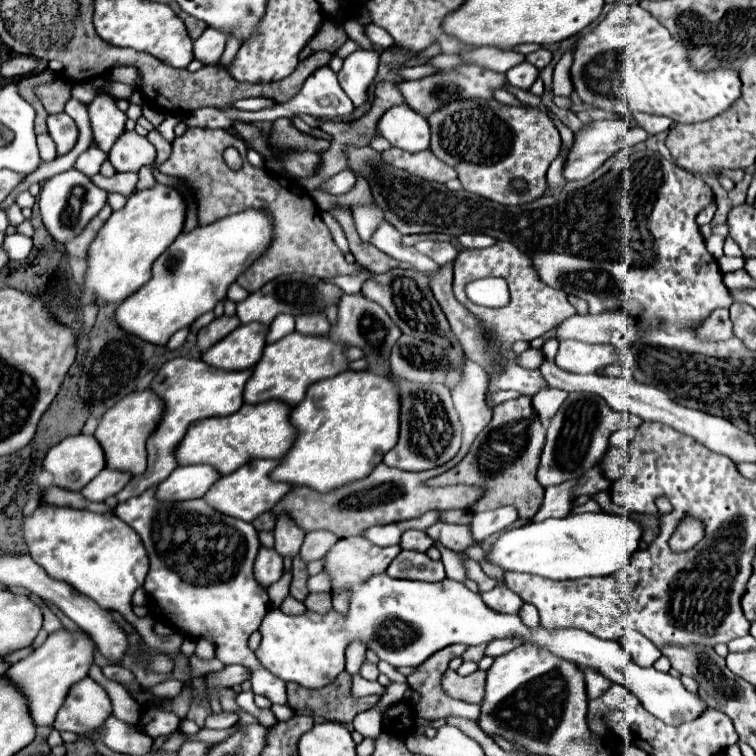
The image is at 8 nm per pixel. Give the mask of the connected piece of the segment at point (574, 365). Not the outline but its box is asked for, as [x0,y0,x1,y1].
[556,342,614,374]

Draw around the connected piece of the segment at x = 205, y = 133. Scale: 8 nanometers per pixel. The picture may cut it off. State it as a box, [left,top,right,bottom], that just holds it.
[158,128,362,292]

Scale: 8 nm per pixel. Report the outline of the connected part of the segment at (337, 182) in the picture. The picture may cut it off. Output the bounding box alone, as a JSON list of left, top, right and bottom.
[320,170,356,194]

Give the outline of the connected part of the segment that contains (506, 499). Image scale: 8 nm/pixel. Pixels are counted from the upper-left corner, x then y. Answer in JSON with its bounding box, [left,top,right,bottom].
[428,396,546,520]

